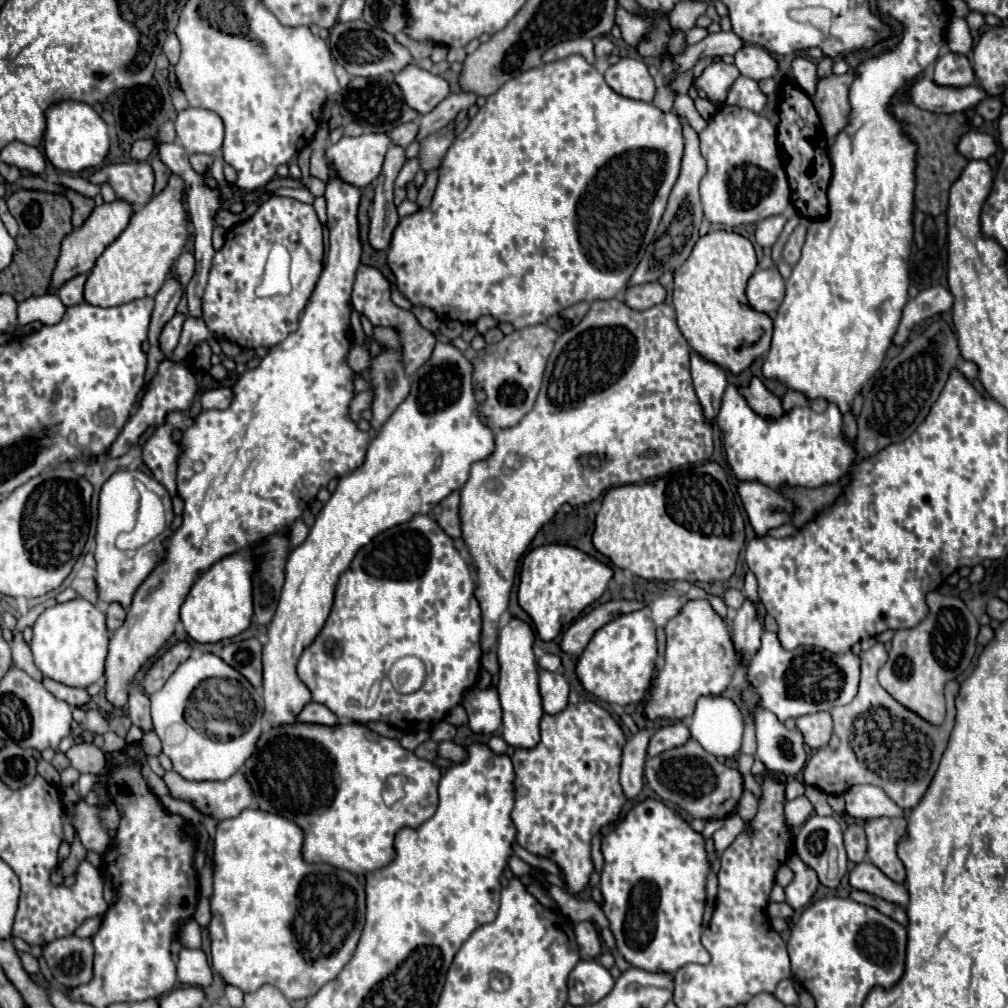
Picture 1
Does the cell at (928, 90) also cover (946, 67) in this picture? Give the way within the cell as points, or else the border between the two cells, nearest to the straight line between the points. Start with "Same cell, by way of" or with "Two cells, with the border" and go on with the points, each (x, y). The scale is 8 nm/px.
Two cells, with the border (931, 75), (934, 83), (940, 87), (964, 88), (976, 83)

